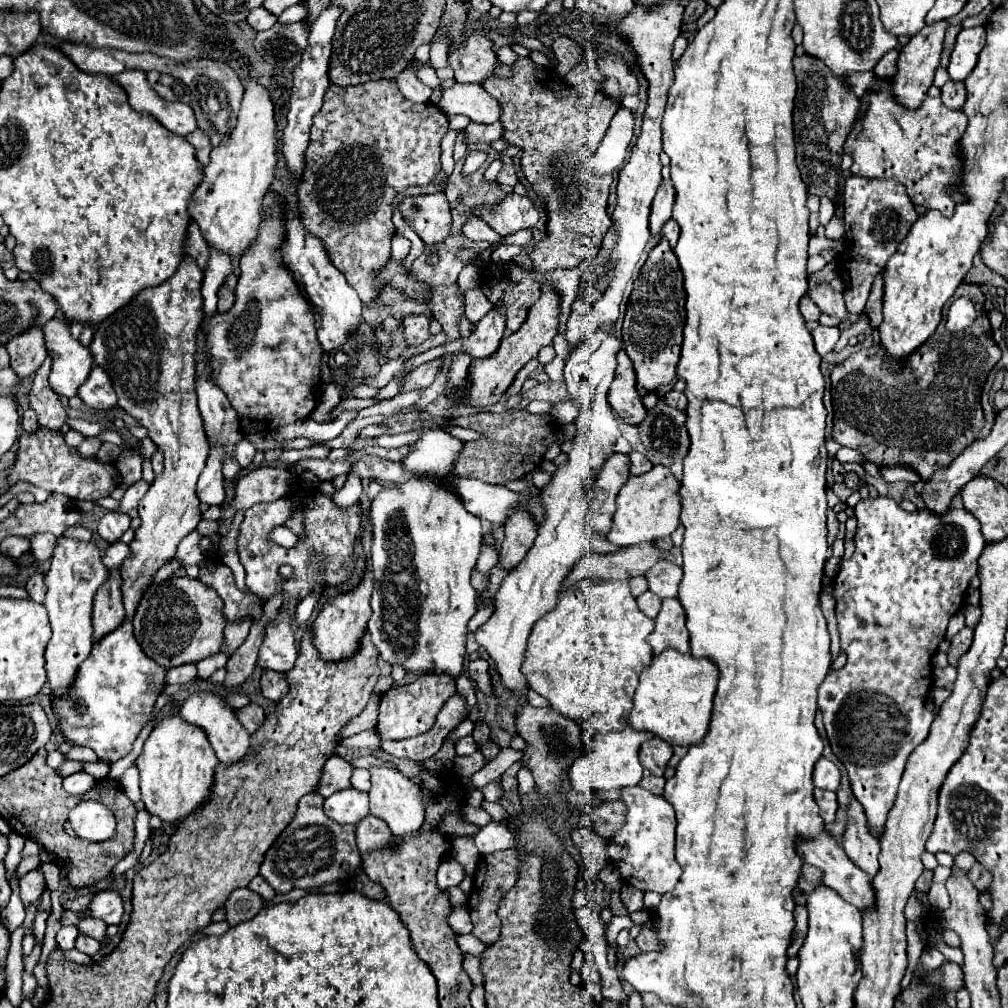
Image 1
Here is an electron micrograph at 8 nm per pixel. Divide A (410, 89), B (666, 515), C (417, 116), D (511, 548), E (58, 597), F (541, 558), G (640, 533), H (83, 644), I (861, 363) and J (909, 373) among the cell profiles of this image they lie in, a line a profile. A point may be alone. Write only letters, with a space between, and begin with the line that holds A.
A
B G
C
D
E H
F
I J

